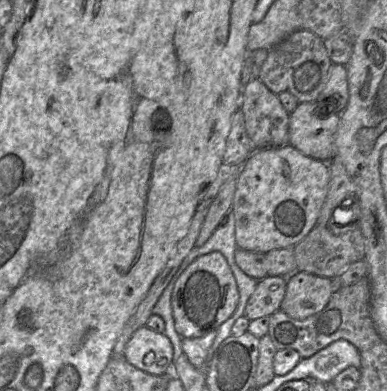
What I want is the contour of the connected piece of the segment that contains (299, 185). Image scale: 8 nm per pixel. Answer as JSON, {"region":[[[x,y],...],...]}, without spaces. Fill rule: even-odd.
{"region":[[[290,144],[255,149],[236,178],[231,211],[237,248],[260,253],[293,248],[317,224],[329,181],[328,162],[304,155]]]}

